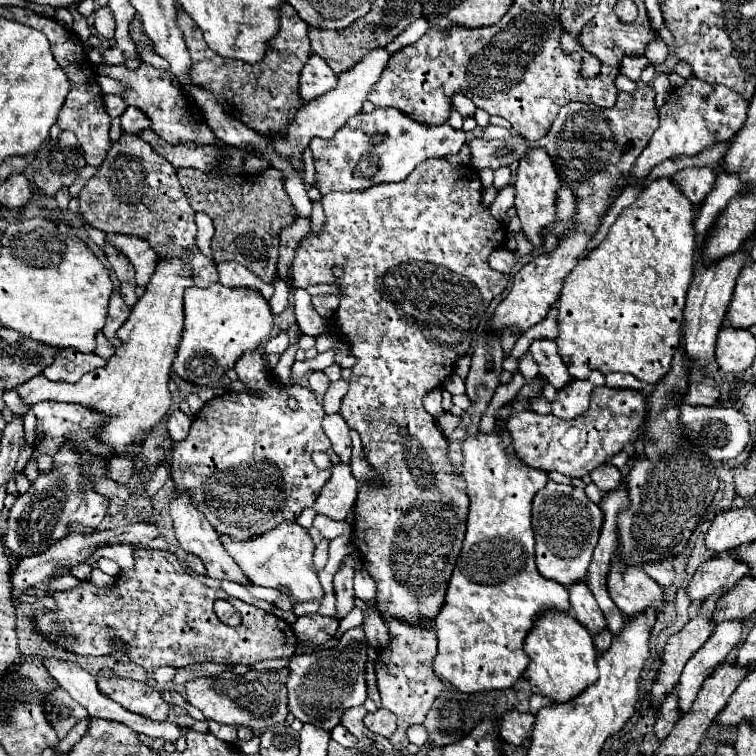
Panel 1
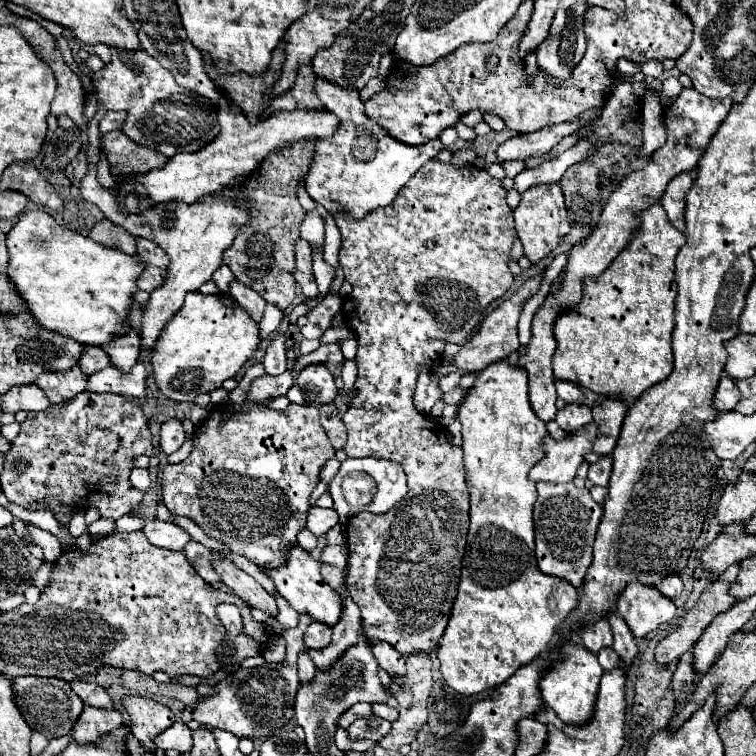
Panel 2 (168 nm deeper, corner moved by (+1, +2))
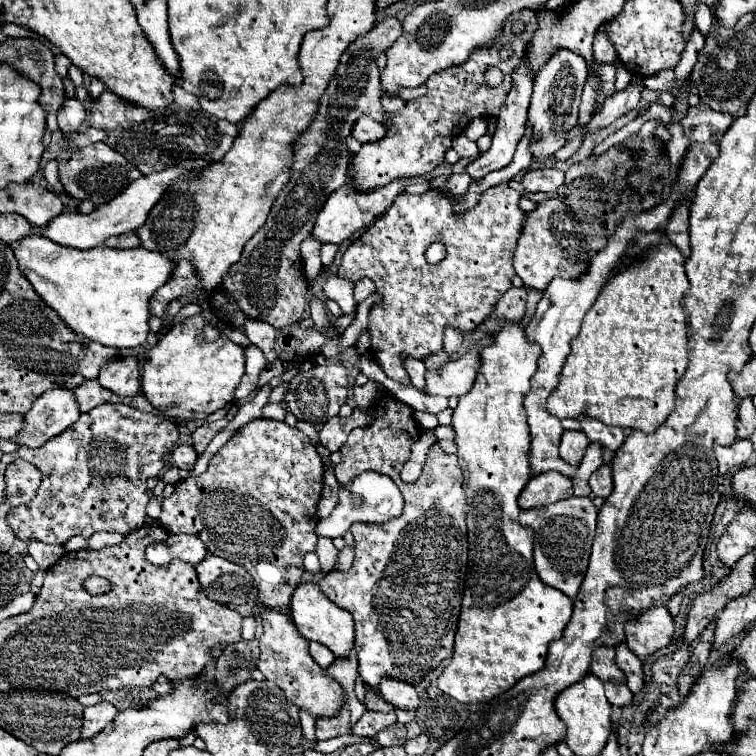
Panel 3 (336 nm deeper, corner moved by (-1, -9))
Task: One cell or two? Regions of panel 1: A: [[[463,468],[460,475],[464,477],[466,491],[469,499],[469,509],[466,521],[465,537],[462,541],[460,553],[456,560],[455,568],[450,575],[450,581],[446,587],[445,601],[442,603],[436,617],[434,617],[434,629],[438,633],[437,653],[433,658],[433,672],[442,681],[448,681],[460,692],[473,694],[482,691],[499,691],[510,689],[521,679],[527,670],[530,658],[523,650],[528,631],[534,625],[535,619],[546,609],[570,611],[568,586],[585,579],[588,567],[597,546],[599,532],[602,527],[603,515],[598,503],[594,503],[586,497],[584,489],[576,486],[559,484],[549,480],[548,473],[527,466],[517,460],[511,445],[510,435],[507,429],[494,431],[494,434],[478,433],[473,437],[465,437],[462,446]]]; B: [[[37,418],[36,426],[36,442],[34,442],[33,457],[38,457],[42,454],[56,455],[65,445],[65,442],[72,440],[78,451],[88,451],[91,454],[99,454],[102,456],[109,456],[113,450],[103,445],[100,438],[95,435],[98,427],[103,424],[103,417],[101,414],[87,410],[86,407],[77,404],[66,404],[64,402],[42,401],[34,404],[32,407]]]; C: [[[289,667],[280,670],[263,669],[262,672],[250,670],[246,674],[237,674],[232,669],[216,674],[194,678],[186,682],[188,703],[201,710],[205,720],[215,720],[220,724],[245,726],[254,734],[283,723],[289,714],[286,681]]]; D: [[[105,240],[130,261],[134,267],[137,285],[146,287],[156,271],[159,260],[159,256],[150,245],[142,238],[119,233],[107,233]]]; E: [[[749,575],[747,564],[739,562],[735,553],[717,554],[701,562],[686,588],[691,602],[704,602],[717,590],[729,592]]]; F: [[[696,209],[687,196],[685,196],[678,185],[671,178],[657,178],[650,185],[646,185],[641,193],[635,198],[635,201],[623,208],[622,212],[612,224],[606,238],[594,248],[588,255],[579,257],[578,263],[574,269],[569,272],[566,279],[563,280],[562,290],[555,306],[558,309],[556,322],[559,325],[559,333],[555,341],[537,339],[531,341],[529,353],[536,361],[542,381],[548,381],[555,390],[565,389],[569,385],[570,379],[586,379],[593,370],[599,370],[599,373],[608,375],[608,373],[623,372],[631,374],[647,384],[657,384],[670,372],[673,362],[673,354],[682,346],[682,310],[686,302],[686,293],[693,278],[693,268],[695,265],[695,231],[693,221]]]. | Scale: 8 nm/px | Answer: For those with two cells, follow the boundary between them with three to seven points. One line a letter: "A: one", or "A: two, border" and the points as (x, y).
A: two, border (549, 481), (532, 499), (530, 522), (534, 536), (534, 562), (542, 576), (566, 587)
B: one
C: one
D: one
E: one
F: two, border (555, 340), (562, 363), (571, 378)

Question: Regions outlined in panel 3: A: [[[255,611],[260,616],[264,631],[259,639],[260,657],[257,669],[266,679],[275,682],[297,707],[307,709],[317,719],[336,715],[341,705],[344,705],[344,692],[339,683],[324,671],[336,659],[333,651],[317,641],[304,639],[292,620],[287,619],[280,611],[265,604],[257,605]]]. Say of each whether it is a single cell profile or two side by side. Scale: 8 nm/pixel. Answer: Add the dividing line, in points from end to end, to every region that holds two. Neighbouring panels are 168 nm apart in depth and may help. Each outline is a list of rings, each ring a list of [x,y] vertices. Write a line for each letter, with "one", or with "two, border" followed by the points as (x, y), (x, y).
A: two, border (310, 641), (308, 643), (310, 656), (323, 670)

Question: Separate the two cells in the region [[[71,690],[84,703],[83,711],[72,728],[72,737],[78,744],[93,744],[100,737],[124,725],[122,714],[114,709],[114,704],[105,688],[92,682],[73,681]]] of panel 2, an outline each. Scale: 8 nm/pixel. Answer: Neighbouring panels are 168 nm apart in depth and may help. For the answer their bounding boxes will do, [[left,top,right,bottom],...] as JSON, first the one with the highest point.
[[70,679,114,709],[72,705,124,744]]

